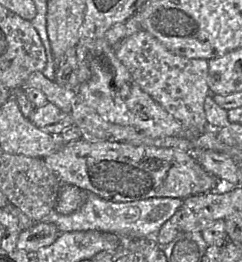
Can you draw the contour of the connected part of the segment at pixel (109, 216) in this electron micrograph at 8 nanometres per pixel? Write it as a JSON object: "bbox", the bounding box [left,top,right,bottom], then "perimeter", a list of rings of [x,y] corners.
{"bbox":[42,192,183,238],"perimeter":[[[88,192],[85,203],[75,212],[68,215],[61,215],[54,211],[49,218],[45,218],[42,221],[54,223],[62,233],[98,230],[114,232],[131,238],[152,237],[177,212],[182,206],[183,200],[181,198],[154,197],[132,202],[112,202]]]}

